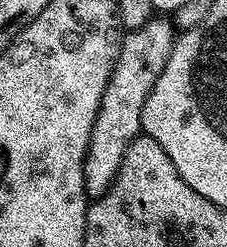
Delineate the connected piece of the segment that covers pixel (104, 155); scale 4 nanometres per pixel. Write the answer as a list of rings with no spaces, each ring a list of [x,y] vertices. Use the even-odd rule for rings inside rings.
[[[168,18],[149,19],[139,29],[128,32],[122,38],[121,55],[101,98],[97,120],[93,123],[93,132],[89,138],[89,154],[85,156],[83,185],[90,200],[98,199],[109,191],[109,186],[119,173],[119,165],[123,161],[123,153],[129,148],[129,142],[142,134],[143,105],[155,81],[159,81],[159,73],[163,73],[173,48],[175,30],[165,19]]]

